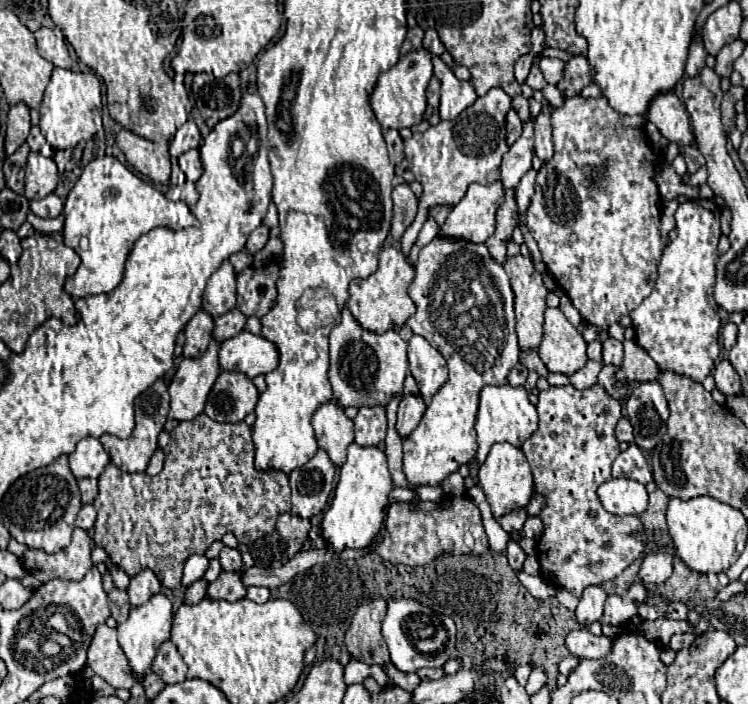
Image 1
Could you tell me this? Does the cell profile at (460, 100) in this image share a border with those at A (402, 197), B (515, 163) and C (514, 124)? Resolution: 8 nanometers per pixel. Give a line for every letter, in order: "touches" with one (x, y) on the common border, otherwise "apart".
A: apart
B: apart
C: apart

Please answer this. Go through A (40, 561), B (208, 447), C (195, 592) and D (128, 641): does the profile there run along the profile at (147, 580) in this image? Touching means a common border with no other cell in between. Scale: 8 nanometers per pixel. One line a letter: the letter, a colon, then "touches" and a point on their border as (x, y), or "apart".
A: apart
B: touches (153, 571)
C: apart
D: touches (147, 600)

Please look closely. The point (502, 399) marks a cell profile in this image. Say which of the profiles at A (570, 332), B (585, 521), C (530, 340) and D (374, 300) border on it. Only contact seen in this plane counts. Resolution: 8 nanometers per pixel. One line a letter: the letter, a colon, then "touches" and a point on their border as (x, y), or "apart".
A: apart
B: touches (536, 426)
C: apart
D: apart

